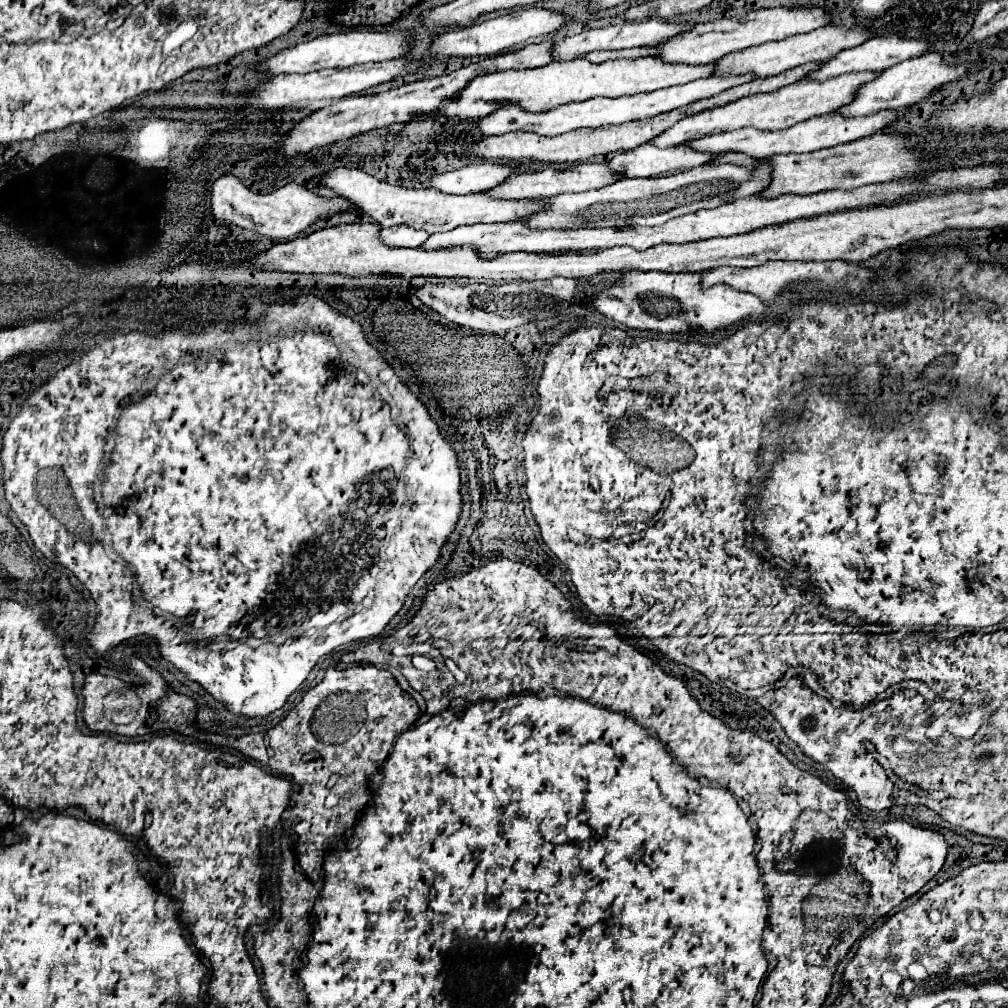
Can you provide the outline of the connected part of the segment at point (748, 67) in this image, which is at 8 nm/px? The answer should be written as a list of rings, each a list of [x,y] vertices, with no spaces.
[[[824,26],[824,28],[812,30],[812,32],[804,34],[804,36],[790,36],[788,40],[760,44],[758,48],[746,48],[744,52],[732,52],[732,54],[720,58],[720,62],[716,62],[716,72],[718,72],[718,76],[754,72],[758,78],[766,78],[766,76],[782,74],[784,70],[796,68],[796,66],[806,64],[806,62],[832,58],[842,50],[864,44],[872,36],[874,36],[874,30],[868,30],[868,28],[828,28],[828,26]]]

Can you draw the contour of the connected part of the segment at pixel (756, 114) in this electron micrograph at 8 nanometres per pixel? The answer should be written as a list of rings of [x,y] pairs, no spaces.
[[[880,72],[844,74],[844,76],[838,76],[838,78],[832,78],[832,80],[824,80],[824,82],[804,80],[804,82],[784,86],[784,88],[780,88],[776,92],[770,92],[770,94],[746,96],[746,98],[740,98],[732,104],[718,106],[718,108],[712,108],[712,110],[704,110],[700,114],[688,116],[688,118],[680,120],[670,130],[662,132],[660,136],[656,136],[650,142],[660,146],[660,148],[668,148],[668,146],[674,146],[674,144],[682,144],[682,142],[688,142],[688,140],[698,140],[698,138],[728,132],[728,130],[738,130],[738,128],[744,128],[744,126],[752,126],[752,128],[758,128],[758,130],[784,130],[784,128],[790,128],[790,126],[794,126],[802,120],[808,120],[812,116],[822,116],[822,114],[828,114],[828,112],[836,112],[840,106],[852,102],[856,92],[868,80],[874,80],[876,76],[880,76]]]

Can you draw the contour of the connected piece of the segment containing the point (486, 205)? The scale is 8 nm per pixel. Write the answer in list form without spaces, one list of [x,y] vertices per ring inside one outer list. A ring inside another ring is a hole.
[[[336,168],[324,174],[322,184],[338,192],[342,198],[350,200],[352,204],[360,206],[366,214],[370,214],[380,226],[398,226],[408,224],[416,230],[426,230],[430,234],[434,232],[446,232],[464,224],[476,224],[476,222],[518,222],[532,214],[544,212],[546,202],[544,200],[504,200],[494,198],[488,194],[470,194],[470,196],[456,196],[456,194],[444,194],[434,188],[420,188],[420,190],[408,190],[402,186],[390,186],[386,182],[380,182],[372,178],[370,174],[354,168]]]

